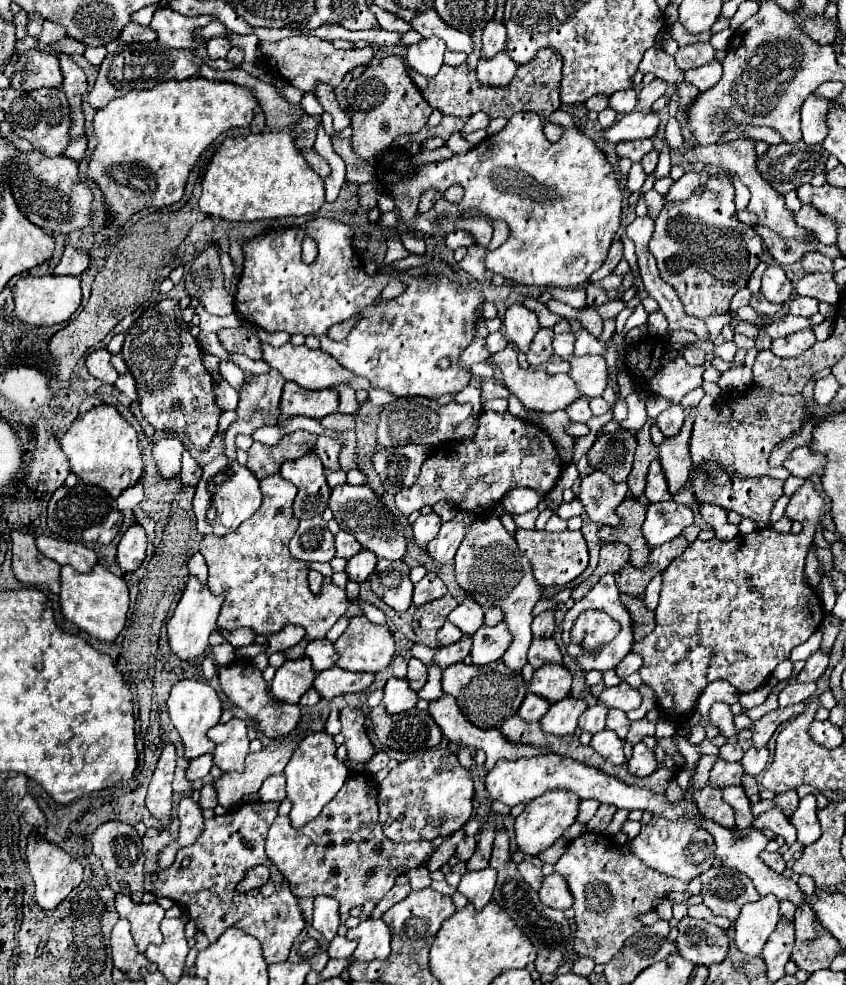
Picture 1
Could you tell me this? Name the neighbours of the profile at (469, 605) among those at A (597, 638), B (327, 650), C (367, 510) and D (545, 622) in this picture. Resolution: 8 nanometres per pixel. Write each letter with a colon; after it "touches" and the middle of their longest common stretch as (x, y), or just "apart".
A: apart
B: apart
C: apart
D: apart

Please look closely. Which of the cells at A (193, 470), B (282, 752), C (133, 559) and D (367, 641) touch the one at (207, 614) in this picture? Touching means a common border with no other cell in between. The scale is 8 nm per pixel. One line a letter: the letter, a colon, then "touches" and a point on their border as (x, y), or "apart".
A: apart
B: apart
C: apart
D: apart

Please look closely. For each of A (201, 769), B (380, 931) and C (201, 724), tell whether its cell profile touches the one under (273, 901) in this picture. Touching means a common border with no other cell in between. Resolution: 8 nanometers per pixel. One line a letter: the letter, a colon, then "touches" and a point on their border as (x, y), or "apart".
A: apart
B: apart
C: apart

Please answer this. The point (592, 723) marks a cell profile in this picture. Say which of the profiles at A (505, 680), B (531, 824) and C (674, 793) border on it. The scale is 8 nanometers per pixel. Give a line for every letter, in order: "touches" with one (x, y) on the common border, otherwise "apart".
A: apart
B: apart
C: apart

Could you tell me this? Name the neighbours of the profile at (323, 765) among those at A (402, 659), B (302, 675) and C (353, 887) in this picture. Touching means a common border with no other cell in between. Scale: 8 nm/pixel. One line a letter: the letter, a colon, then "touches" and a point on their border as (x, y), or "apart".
A: apart
B: apart
C: touches (321, 809)

